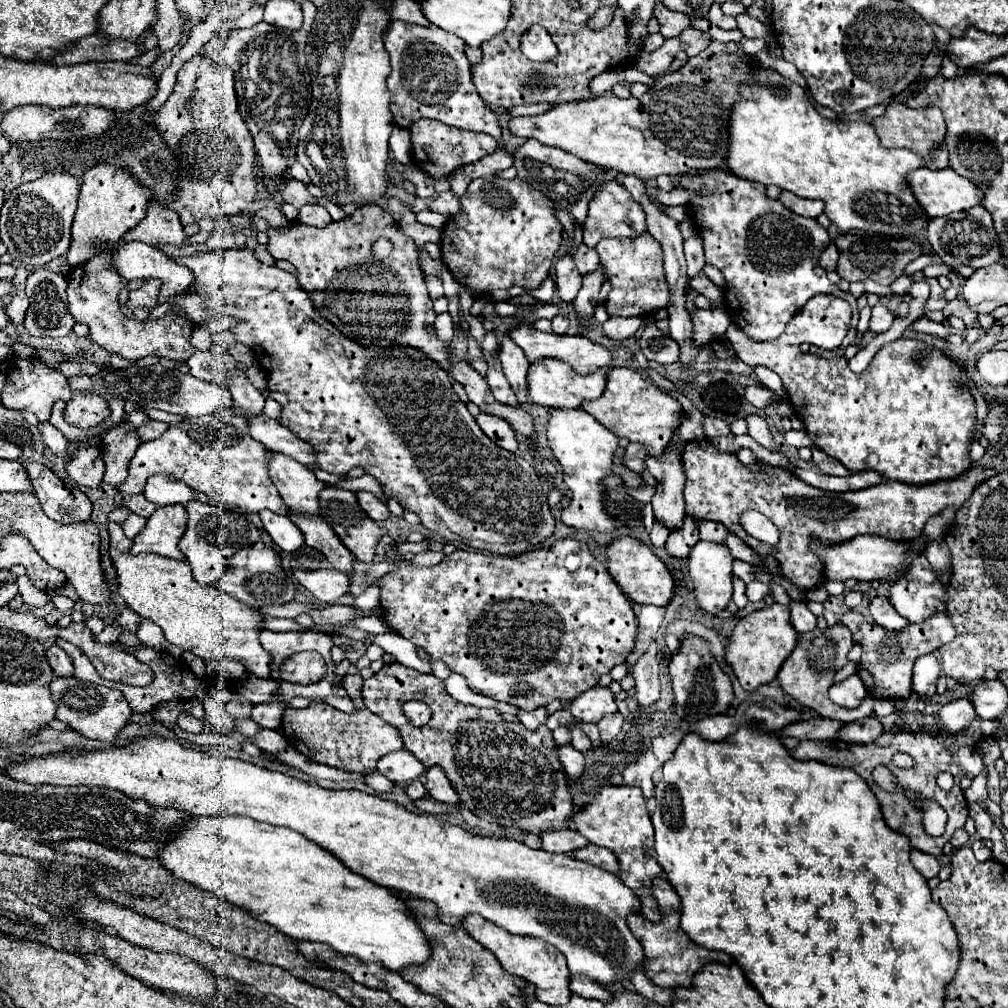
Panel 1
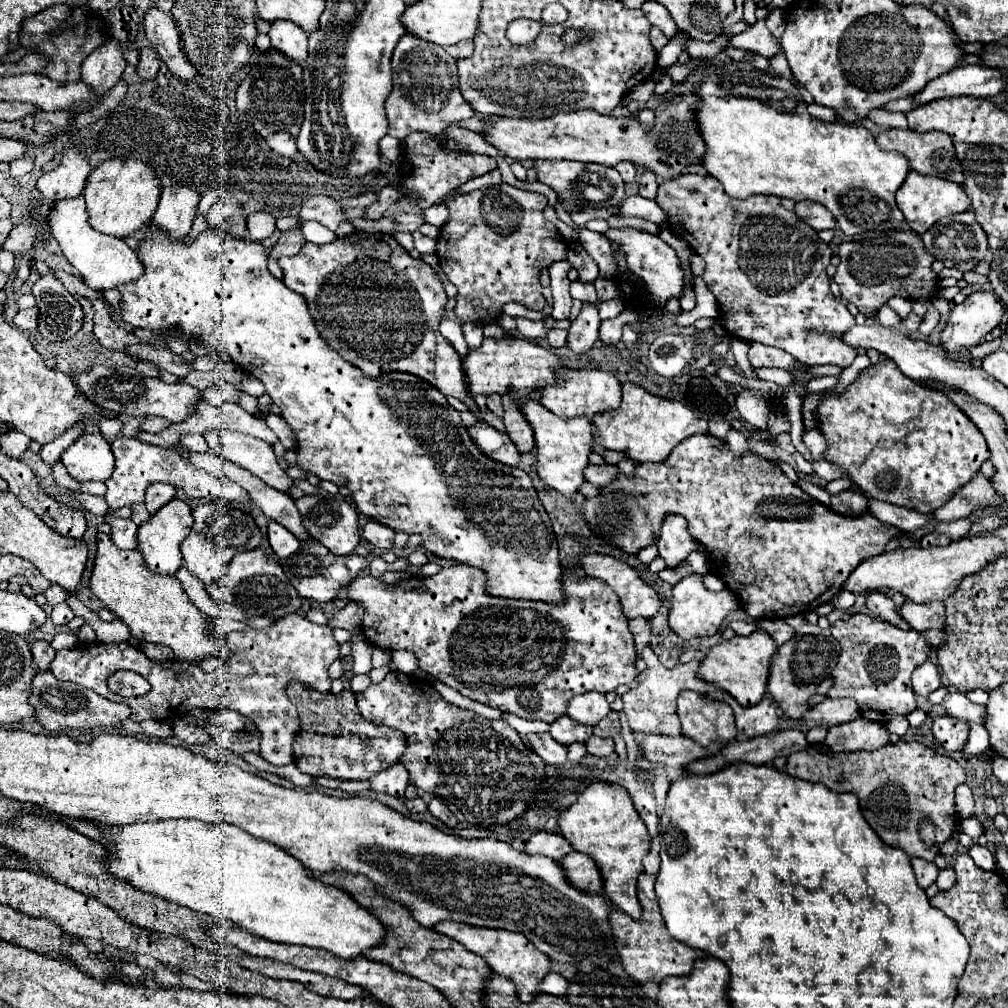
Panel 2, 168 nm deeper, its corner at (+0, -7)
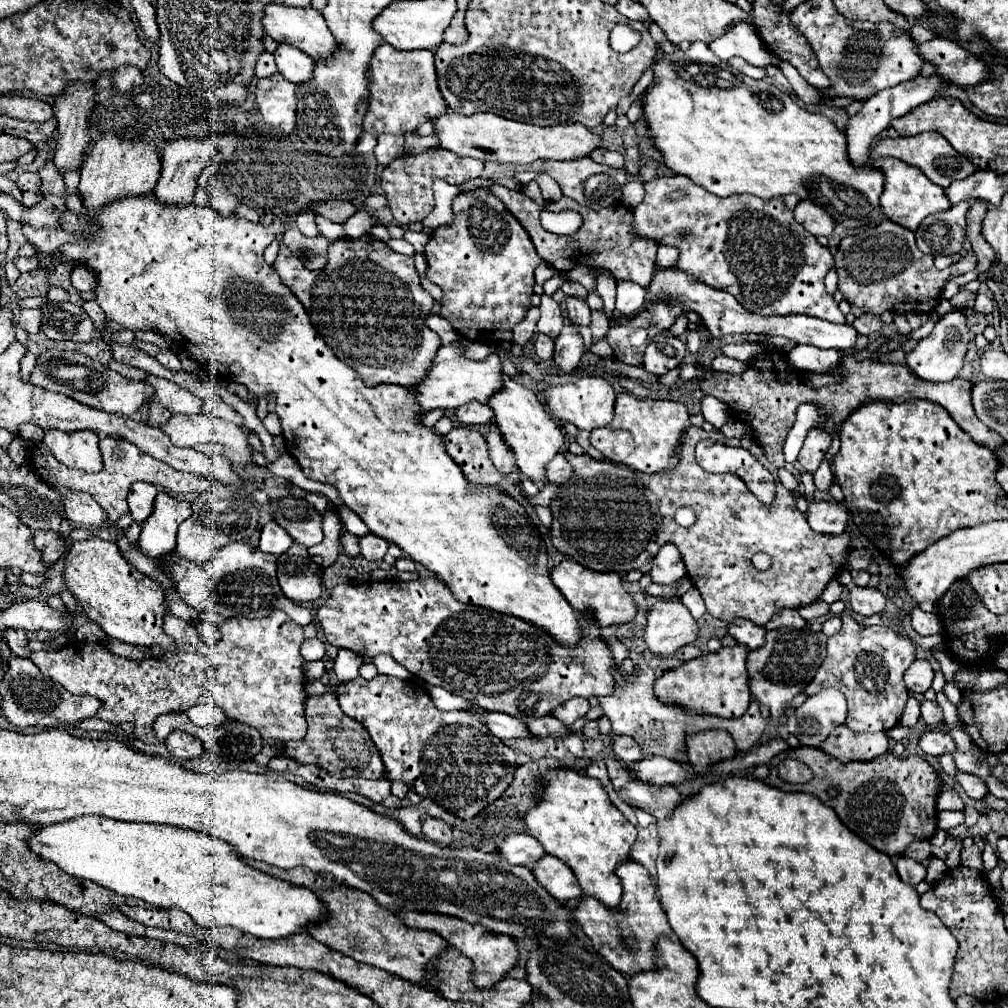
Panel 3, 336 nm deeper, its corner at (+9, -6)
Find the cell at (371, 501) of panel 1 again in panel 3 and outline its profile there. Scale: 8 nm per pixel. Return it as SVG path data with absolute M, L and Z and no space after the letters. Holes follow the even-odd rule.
M372 533L360 537L360 551L362 551L362 557L366 557L368 561L382 561L386 551L388 551L388 543Z

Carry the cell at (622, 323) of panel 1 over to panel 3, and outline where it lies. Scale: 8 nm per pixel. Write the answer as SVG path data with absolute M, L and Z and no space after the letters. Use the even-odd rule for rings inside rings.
M602 309L600 311L592 311L592 325L590 325L590 329L592 329L594 341L606 337L606 333L610 329L610 321L608 321L608 317L606 317L606 313Z

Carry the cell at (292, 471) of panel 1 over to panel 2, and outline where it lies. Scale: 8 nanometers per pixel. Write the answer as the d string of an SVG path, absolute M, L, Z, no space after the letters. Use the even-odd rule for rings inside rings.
M213 430L203 436L213 454L239 464L241 468L259 476L267 486L289 494L295 486L295 480L287 476L287 472L279 466L273 446L239 432L229 430Z

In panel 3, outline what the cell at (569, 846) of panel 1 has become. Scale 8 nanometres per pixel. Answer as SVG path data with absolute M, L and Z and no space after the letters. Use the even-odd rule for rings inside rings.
M510 833L504 841L498 843L496 851L504 857L504 861L512 865L524 865L528 869L532 869L536 861L544 855L540 843L526 833Z

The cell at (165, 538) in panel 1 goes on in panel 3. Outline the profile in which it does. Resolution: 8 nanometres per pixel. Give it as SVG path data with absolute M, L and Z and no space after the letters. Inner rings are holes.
M158 493L152 515L142 523L140 549L148 557L162 557L176 547L176 533L184 519L192 515L190 501L180 501L168 493Z

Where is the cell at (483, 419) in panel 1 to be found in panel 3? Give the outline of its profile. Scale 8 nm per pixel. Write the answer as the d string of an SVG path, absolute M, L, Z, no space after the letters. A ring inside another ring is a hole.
M454 427L444 435L444 445L448 455L452 455L456 465L464 471L464 477L474 483L474 487L500 487L502 491L508 487L506 477L494 469L486 441L476 427Z

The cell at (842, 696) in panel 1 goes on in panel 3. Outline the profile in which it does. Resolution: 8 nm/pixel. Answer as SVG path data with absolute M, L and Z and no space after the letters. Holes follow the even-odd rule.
M824 689L812 697L808 697L804 701L804 705L800 709L794 711L794 715L788 717L788 731L796 737L800 737L800 745L806 747L820 747L820 743L838 727L842 725L846 719L846 699L842 695L842 691L836 689Z

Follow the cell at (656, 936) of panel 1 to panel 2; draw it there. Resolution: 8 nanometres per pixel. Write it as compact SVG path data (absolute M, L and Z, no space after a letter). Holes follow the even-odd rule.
M641 874L637 882L637 892L639 892L639 902L643 906L643 916L641 920L633 920L627 914L621 914L619 910L611 912L609 922L613 926L613 936L617 944L617 952L621 956L625 972L635 978L637 982L657 982L661 984L663 978L667 976L687 976L693 972L693 964L699 958L705 958L705 952L695 950L679 940L673 940L665 928L665 920L661 916L659 904L657 904L657 894L655 894L655 876Z

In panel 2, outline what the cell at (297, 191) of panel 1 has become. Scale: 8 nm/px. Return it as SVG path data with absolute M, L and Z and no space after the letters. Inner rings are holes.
M313 196L309 198L303 206L301 206L301 212L299 212L299 218L305 222L305 220L317 220L321 222L323 226L327 226L329 230L335 230L339 222L345 220L345 216L341 214L341 206L335 204L331 198L327 196Z

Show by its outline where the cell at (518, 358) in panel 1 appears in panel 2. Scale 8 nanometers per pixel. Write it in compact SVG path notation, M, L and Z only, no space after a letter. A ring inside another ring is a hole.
M511 390L507 392L507 396L503 396L503 424L507 428L509 438L515 442L517 450L529 452L533 448L533 430L529 428L529 422L525 420L525 416L521 416L521 406L519 402L511 396Z

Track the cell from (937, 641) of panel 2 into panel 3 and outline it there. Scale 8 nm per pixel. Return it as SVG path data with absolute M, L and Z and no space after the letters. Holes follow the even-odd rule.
M842 571L842 575L838 575L838 581L842 585L846 585L846 589L850 591L850 607L854 609L854 613L862 615L862 617L870 617L876 613L882 613L886 599L878 589L868 589L868 587L856 587L850 579L848 571Z

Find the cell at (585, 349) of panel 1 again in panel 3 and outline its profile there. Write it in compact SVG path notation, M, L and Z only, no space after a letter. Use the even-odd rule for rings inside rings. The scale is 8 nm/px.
M454 341L450 345L442 345L436 353L436 359L432 361L432 367L428 369L428 375L412 387L418 395L418 403L422 411L432 411L432 409L456 409L460 405L466 405L470 401L480 401L488 403L488 399L500 389L502 385L502 365L496 353L492 353L486 361L470 361L462 355L462 343Z

